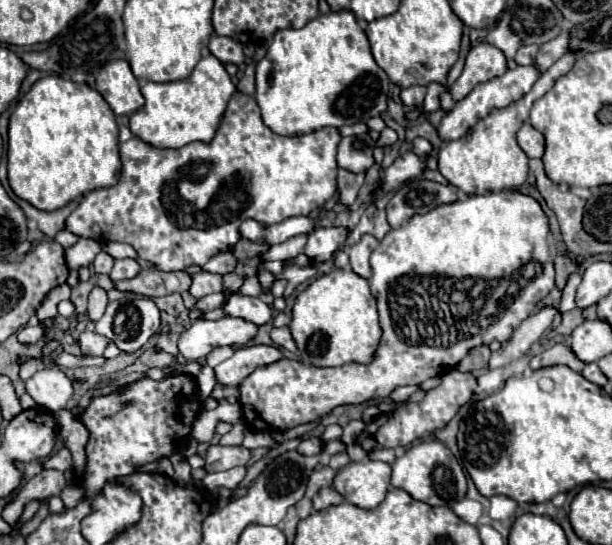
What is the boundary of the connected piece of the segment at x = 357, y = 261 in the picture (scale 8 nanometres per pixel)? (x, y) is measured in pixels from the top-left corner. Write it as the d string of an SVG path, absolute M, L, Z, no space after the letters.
M365 235L357 245L353 245L349 249L349 261L351 261L351 269L363 277L369 279L371 277L371 267L369 267L369 255L373 253L373 249L379 245L379 241L371 235Z

